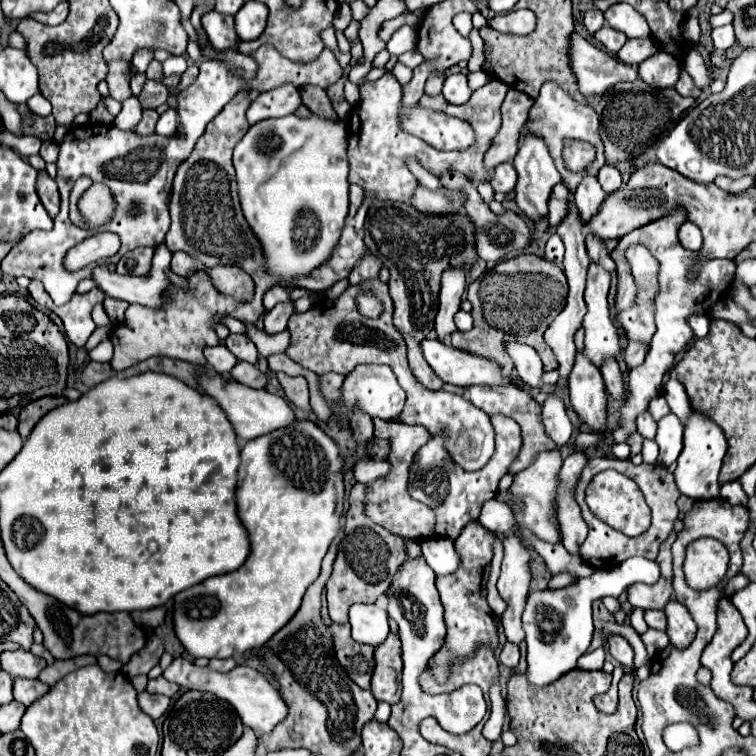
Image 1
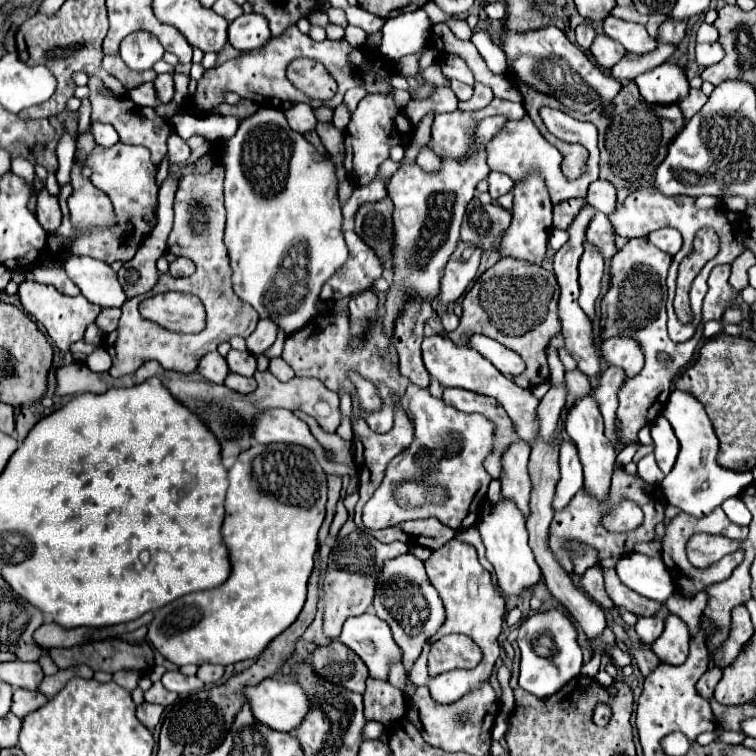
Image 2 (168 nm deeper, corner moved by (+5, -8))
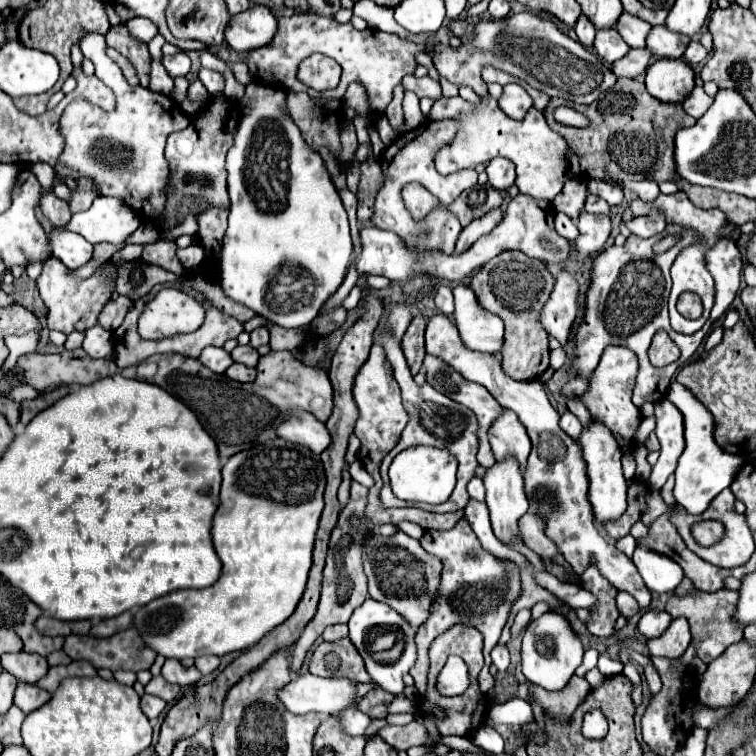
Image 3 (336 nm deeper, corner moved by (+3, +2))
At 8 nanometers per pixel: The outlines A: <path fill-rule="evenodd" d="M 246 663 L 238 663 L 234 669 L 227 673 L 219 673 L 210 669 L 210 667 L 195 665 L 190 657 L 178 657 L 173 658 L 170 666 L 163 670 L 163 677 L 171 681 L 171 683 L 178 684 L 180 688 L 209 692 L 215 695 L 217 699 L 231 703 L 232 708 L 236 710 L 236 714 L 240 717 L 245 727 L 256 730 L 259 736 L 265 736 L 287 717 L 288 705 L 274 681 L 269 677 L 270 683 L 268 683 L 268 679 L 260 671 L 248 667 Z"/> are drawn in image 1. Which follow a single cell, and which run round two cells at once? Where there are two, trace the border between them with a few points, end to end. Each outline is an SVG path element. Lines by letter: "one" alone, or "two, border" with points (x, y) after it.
A: one

